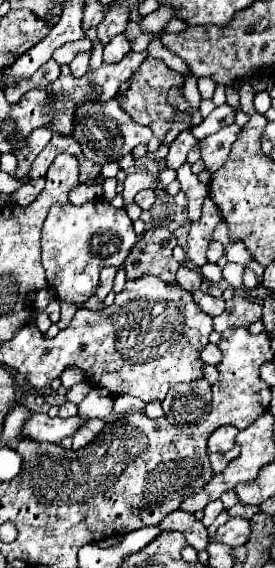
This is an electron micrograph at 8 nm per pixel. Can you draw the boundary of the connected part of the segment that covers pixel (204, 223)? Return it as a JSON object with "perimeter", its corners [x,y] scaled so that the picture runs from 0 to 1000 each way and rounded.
{"perimeter":[[[753,345],[738,359],[738,377],[716,391],[695,394],[687,415],[680,415],[680,454],[716,468],[753,465],[753,437],[775,426],[775,405],[804,391],[804,373],[789,359],[767,356],[767,345]]]}

